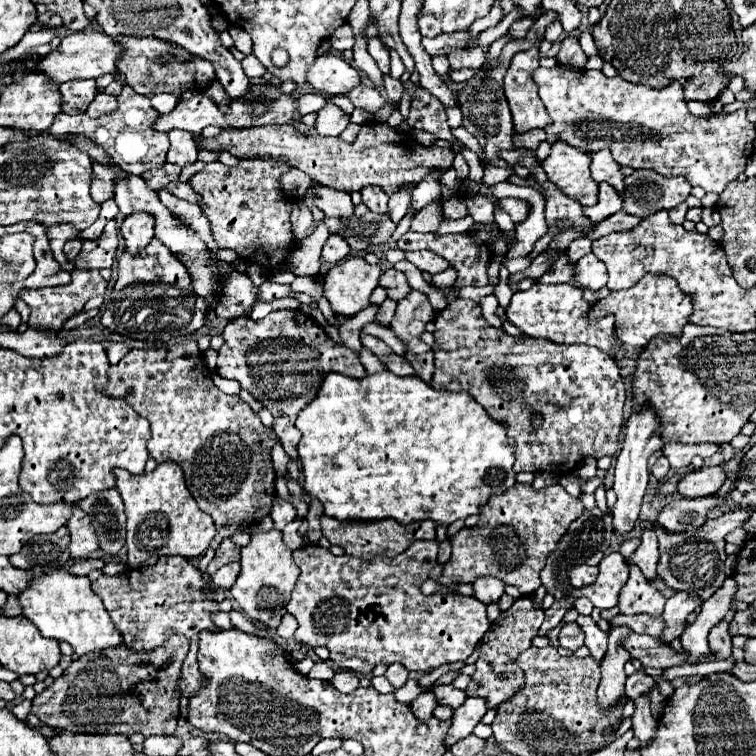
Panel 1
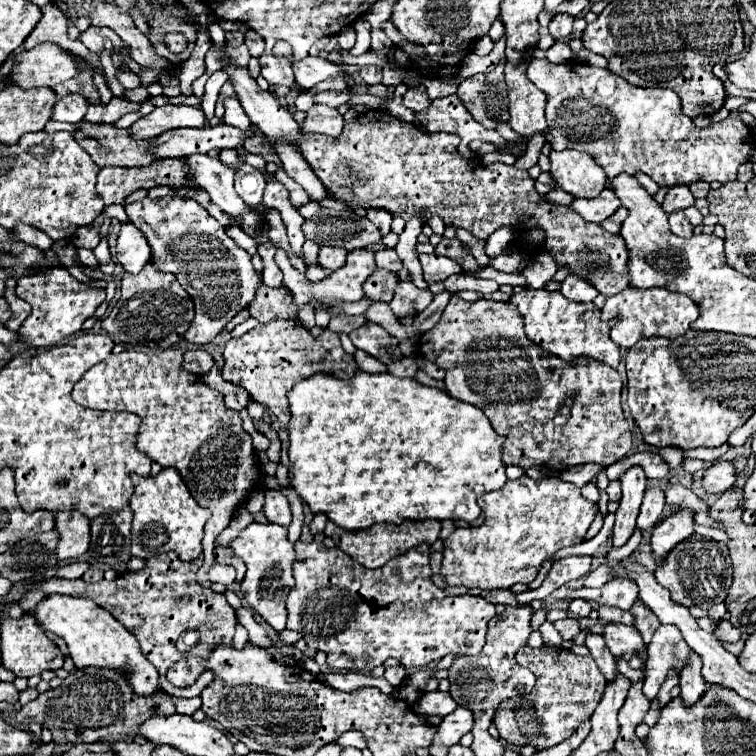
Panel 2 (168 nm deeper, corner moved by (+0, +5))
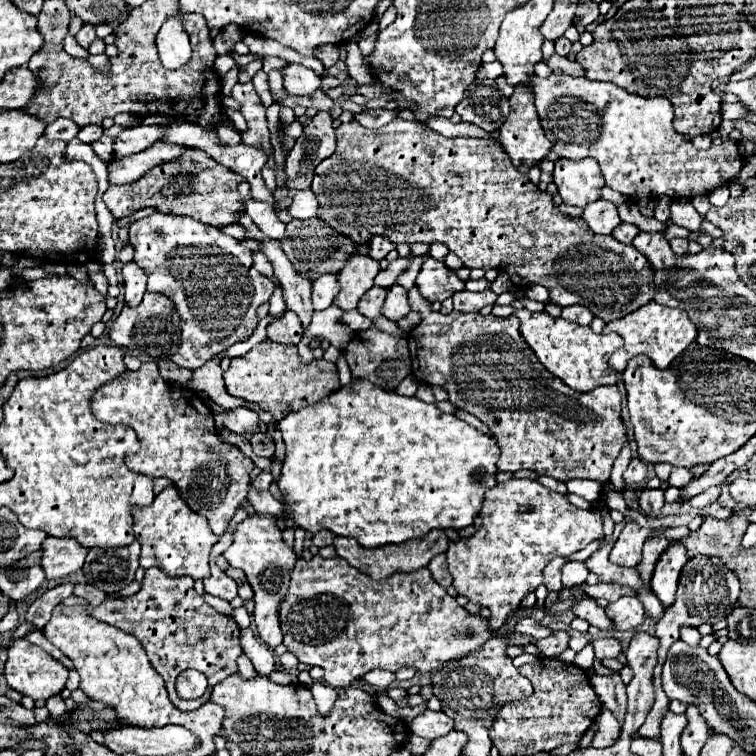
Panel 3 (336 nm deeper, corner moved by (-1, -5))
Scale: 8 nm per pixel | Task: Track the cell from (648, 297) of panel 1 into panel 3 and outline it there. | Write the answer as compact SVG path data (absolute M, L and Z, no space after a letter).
M648 302L640 310L634 310L632 314L626 314L624 318L608 322L604 326L604 334L608 332L618 332L624 338L624 346L616 350L610 358L610 366L618 374L622 374L626 362L638 354L646 354L654 362L654 366L666 368L696 338L696 326L692 326L692 320L688 318L684 310L666 308L656 302Z

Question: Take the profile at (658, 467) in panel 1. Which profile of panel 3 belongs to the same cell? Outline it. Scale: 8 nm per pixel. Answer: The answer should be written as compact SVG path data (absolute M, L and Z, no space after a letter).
M632 458L628 468L624 470L624 482L628 486L634 486L634 484L640 484L642 480L646 480L646 476L648 476L646 462L642 462L640 458Z

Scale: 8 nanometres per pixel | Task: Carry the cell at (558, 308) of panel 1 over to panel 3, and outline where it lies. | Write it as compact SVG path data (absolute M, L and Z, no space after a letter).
M526 308L514 310L514 316L518 316L520 332L528 346L536 352L538 360L570 388L576 392L590 392L596 386L616 384L616 374L608 372L608 360L612 352L622 346L622 338L618 334L596 334L590 326L580 326L564 318L552 318L548 312L530 312Z

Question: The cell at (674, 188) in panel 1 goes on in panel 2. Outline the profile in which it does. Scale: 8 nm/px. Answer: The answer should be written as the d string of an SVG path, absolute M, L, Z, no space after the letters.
M671 186L667 196L665 196L663 210L667 214L671 214L671 212L677 212L677 210L685 210L693 204L695 204L695 198L693 198L693 194L689 192L687 186Z

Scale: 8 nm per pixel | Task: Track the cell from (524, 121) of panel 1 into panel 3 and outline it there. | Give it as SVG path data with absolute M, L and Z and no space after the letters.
M520 84L514 88L514 94L510 96L510 114L504 126L500 128L500 144L504 146L504 152L510 156L512 164L520 172L528 172L530 166L538 164L552 148L552 142L544 136L544 130L540 126L540 118L534 108L534 98L532 98L532 88L526 84Z

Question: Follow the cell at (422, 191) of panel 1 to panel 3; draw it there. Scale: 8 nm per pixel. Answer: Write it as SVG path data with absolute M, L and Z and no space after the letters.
M416 286L408 292L408 302L422 314L420 324L408 334L414 378L442 386L456 408L474 414L490 428L502 450L498 470L528 468L560 482L588 478L606 484L610 480L612 464L628 444L616 386L576 392L560 382L532 354L514 314L508 318L460 314L458 310L440 314L430 310L430 302L424 302Z

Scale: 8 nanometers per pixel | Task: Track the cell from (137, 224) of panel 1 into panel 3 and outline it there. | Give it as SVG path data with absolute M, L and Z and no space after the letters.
M126 262L122 266L122 274L124 274L124 298L128 306L138 306L144 292L146 292L146 278L144 278L144 270L140 270L140 266L136 266L136 262Z

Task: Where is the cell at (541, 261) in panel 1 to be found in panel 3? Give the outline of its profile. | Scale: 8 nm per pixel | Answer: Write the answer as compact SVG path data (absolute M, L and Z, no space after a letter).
M626 222L618 224L618 226L612 230L612 236L614 236L618 242L622 242L622 244L630 244L636 234L638 234L638 228L636 228L634 224L626 224Z

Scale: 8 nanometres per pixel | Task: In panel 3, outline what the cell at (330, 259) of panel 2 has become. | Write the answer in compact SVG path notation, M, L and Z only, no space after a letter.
M324 274L320 278L316 278L316 282L312 282L312 304L314 310L324 310L328 308L336 294L338 294L338 274Z

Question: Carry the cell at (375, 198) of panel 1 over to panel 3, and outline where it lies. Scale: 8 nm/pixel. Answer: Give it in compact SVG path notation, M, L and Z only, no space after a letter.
M372 236L370 242L370 256L374 260L382 260L390 250L394 250L396 246L392 246L392 242L388 242L388 238L380 238L380 236Z

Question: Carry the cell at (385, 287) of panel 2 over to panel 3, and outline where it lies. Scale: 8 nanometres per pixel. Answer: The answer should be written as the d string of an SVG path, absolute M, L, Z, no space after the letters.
M372 286L372 290L368 290L368 294L364 294L358 302L358 312L368 316L368 318L378 318L382 304L386 298L386 288L380 286Z

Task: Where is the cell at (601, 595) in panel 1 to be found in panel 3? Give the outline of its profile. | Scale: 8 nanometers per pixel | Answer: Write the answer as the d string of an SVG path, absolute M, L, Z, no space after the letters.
M622 596L606 606L606 616L616 624L618 630L630 630L642 624L644 608L636 596Z

